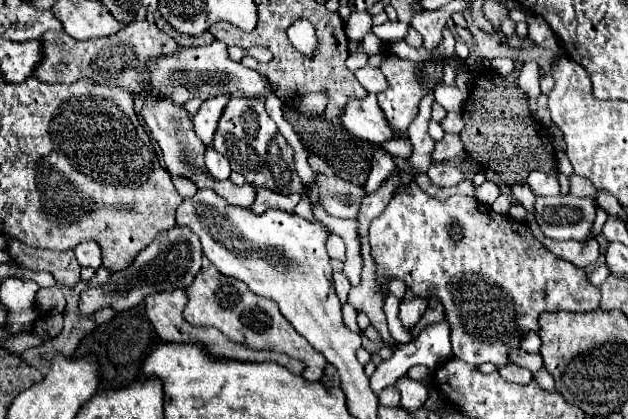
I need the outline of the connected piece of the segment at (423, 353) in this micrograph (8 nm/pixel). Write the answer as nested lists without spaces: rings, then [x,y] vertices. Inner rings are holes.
[[[445,322],[431,324],[419,334],[417,340],[399,346],[391,360],[385,360],[377,366],[369,378],[370,386],[375,394],[379,394],[388,386],[395,385],[397,378],[405,376],[411,366],[423,364],[431,370],[437,370],[441,364],[445,364],[445,360],[451,358],[449,326]]]

